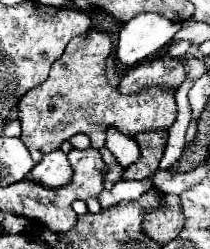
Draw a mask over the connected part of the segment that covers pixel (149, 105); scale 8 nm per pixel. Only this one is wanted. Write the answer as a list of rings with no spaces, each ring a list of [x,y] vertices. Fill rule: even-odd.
[[[90,29],[76,35],[64,55],[52,65],[50,77],[38,87],[30,89],[18,101],[18,119],[22,121],[22,143],[28,147],[34,163],[46,153],[60,149],[62,141],[76,133],[86,133],[94,149],[106,143],[106,129],[116,127],[124,135],[134,137],[148,129],[166,129],[176,121],[176,101],[172,91],[150,87],[134,95],[122,95],[106,79],[106,59],[112,55],[112,39],[108,33]]]

